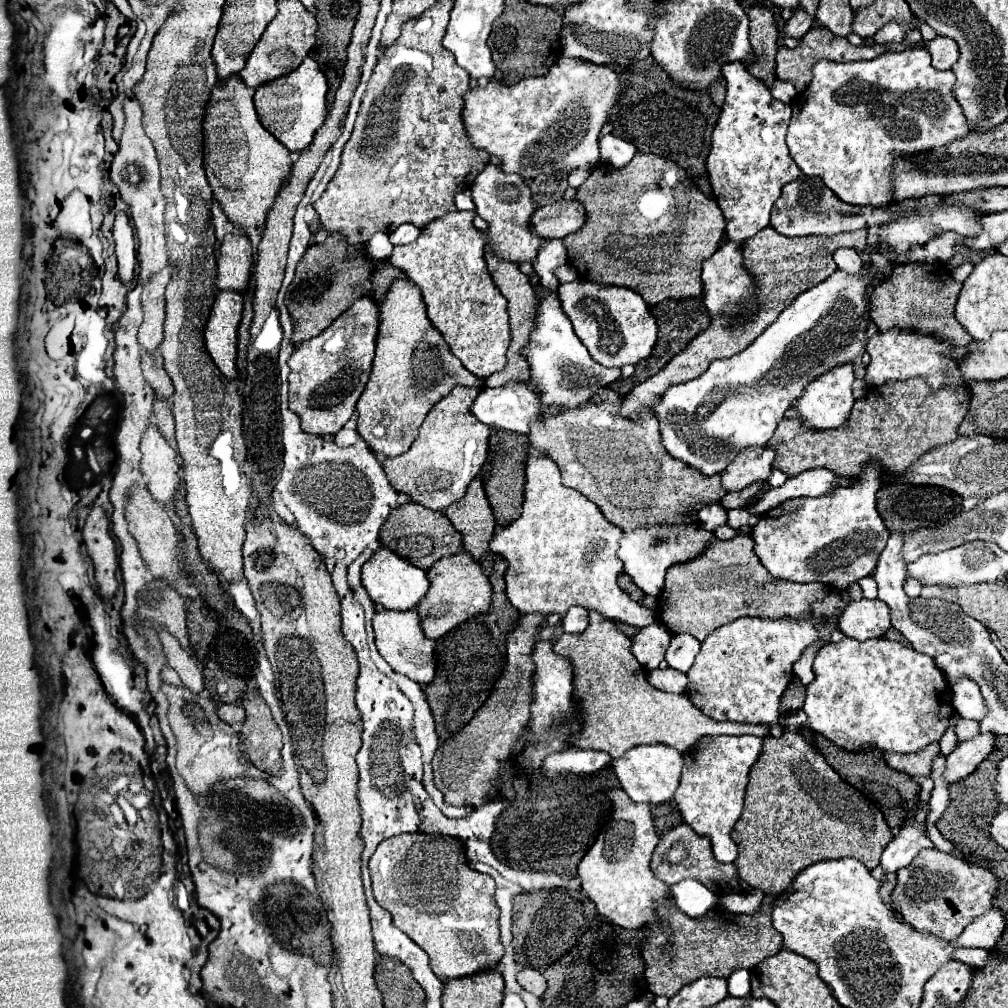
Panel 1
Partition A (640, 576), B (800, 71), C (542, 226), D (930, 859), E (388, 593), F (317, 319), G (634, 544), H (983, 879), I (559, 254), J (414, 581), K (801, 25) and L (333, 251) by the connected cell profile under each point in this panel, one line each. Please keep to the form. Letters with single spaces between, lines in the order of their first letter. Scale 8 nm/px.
A G
B
C
D H
E J
F L
I
K

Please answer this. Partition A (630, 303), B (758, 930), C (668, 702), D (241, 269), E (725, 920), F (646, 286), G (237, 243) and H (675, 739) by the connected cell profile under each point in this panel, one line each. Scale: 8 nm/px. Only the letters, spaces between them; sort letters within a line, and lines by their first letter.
A
B E
C H
D G
F

